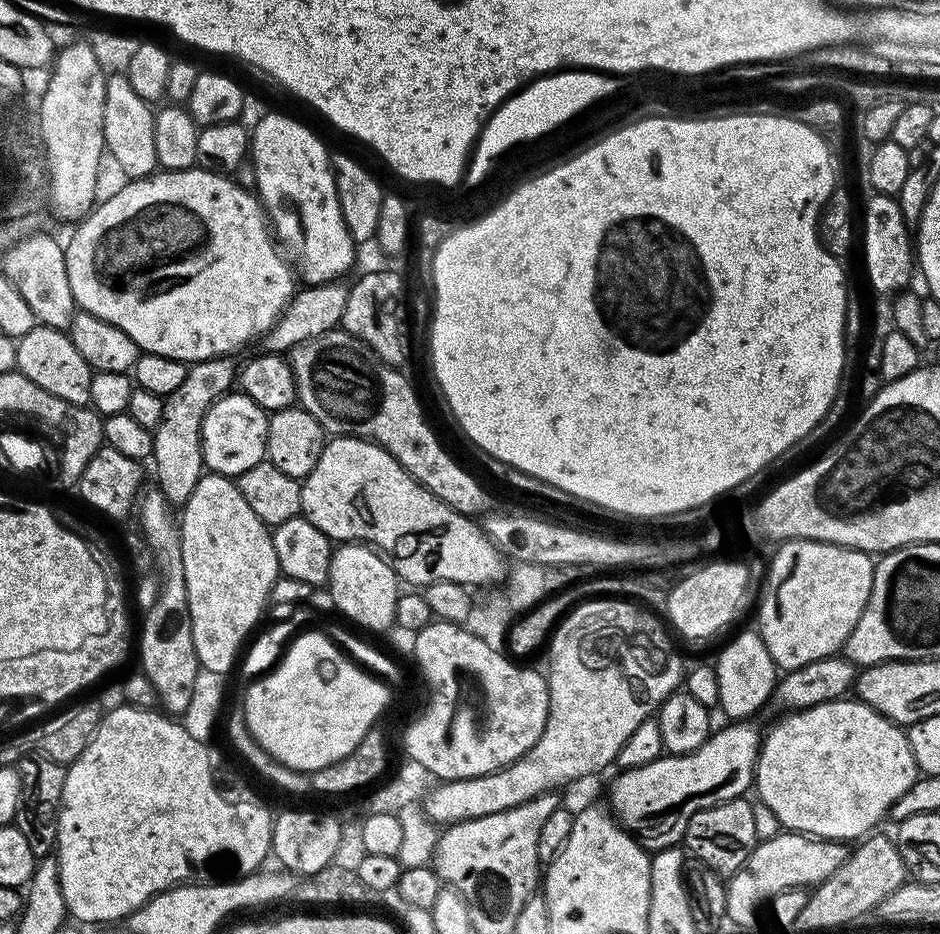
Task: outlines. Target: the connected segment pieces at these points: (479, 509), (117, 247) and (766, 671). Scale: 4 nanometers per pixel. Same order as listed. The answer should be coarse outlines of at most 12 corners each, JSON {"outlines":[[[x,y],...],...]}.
{"outlines":[[[343,330],[290,353],[333,437],[384,448],[473,518],[492,496],[440,445],[412,384]],[[129,179],[63,245],[77,309],[189,365],[298,291],[259,196]],[[759,631],[714,660],[719,711],[744,722],[773,699],[778,669]]]}

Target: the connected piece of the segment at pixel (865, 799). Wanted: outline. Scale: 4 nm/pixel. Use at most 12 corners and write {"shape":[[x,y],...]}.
{"shape":[[859,698],[763,733],[754,792],[789,832],[859,841],[918,779]]}

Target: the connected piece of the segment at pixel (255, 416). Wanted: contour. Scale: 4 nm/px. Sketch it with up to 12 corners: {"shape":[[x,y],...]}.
{"shape":[[239,390],[202,422],[209,473],[235,478],[266,456],[269,413]]}

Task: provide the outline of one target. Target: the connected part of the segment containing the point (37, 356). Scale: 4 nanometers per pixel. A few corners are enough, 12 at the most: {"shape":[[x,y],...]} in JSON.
{"shape":[[37,323],[16,371],[62,402],[88,404],[94,371],[71,335]]}

